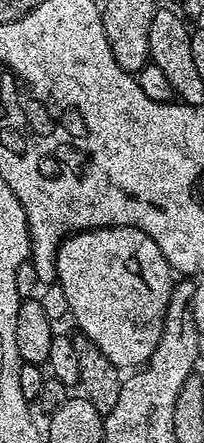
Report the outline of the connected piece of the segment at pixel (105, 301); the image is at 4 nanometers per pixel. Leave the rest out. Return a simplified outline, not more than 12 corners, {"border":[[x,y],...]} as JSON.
{"border":[[138,228],[58,247],[56,284],[119,369],[143,367],[172,269]]}

